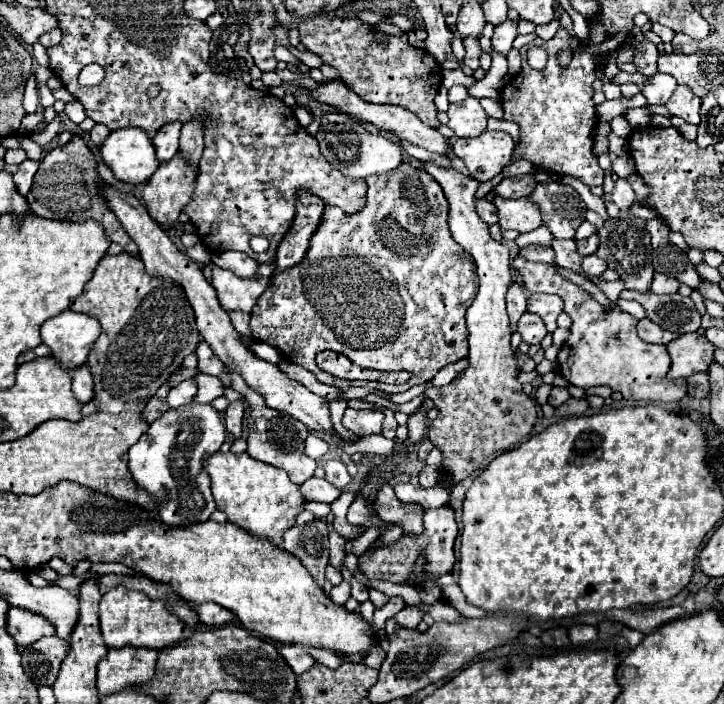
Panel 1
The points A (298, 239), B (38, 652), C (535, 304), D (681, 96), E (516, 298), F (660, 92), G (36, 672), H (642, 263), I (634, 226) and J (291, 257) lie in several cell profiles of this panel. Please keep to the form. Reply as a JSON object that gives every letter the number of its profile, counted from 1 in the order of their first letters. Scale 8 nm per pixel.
{"A":1,"B":2,"C":3,"D":4,"E":5,"F":6,"G":2,"H":7,"I":7,"J":1}

